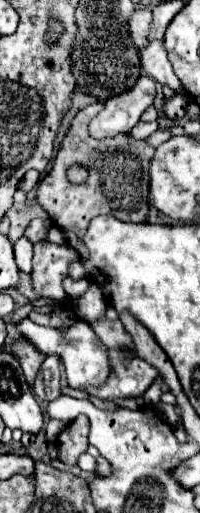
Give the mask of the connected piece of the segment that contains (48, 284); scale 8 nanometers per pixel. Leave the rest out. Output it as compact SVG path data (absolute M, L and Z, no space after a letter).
M47 240L33 244L33 270L31 270L31 288L39 298L51 300L51 310L67 308L67 292L63 280L69 278L69 266L79 260L79 254L69 244L51 244Z

